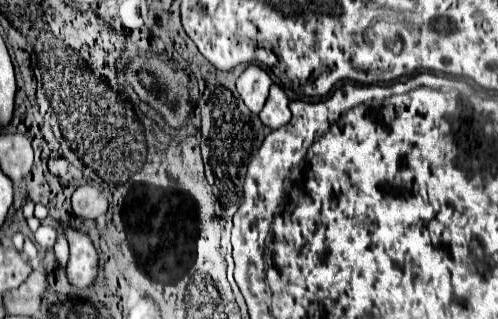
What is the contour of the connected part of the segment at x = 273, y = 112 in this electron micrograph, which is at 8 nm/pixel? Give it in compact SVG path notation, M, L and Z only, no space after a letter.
M273 84L271 92L269 92L269 98L267 98L267 102L265 102L265 106L263 106L261 114L259 114L261 122L265 126L273 128L273 130L287 124L289 118L291 118L291 112L289 112L287 104L289 104L289 100L287 100L285 92L277 84Z

